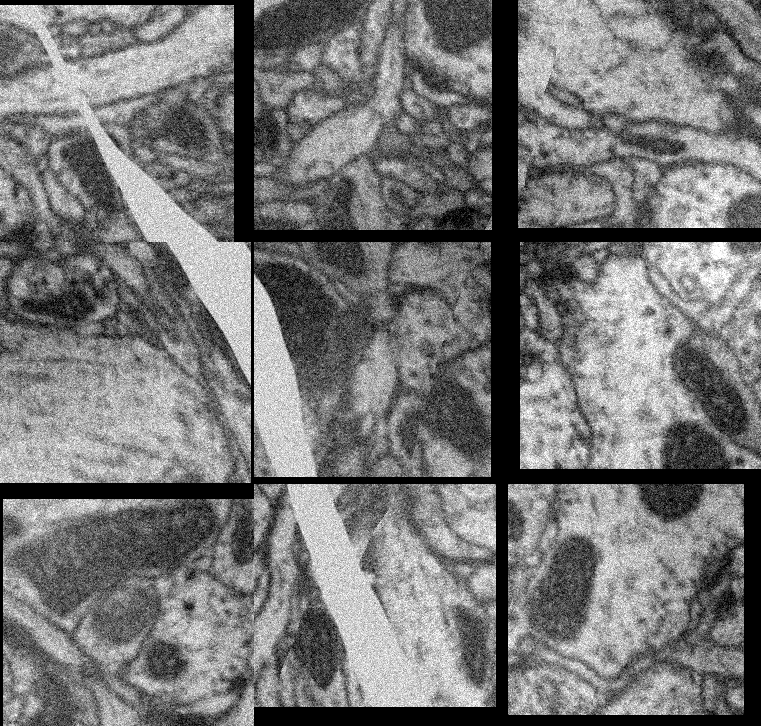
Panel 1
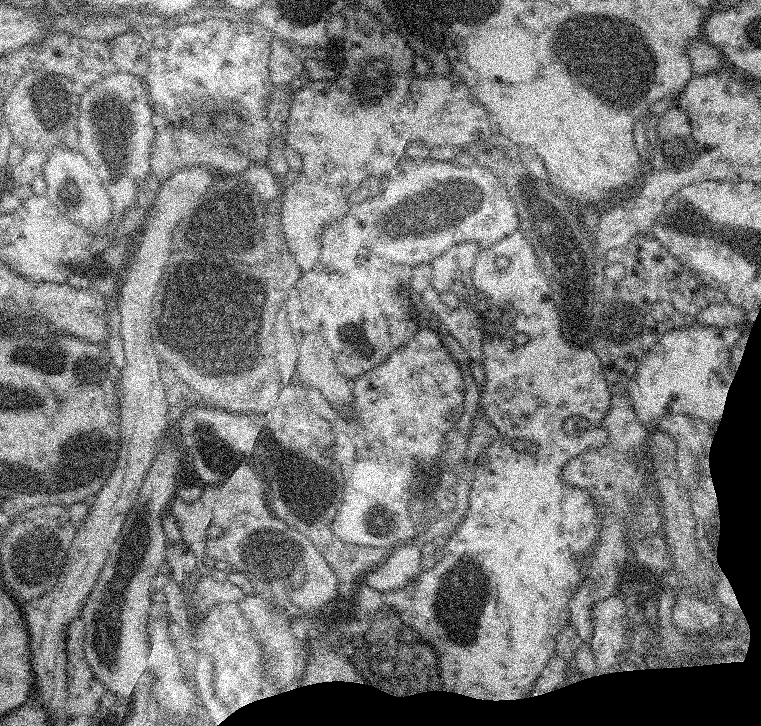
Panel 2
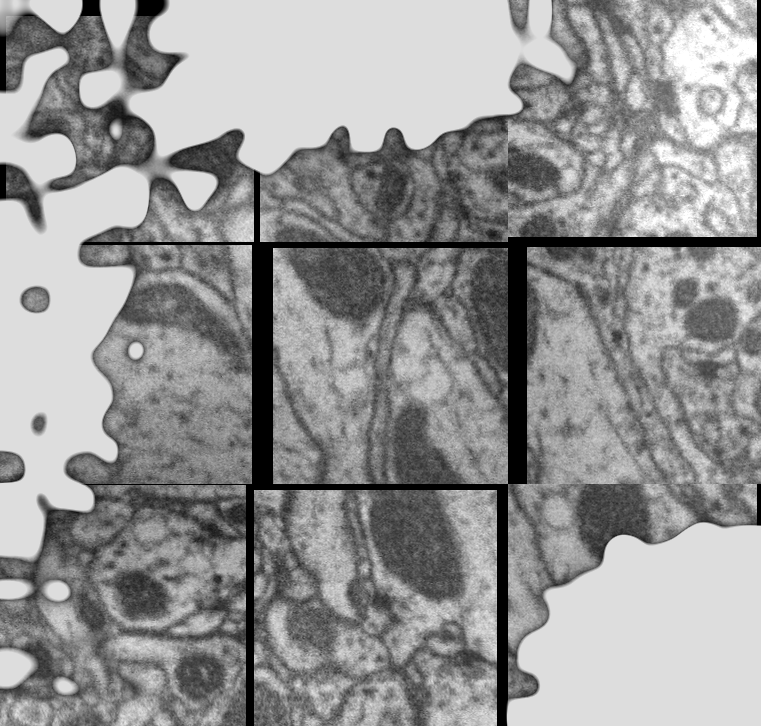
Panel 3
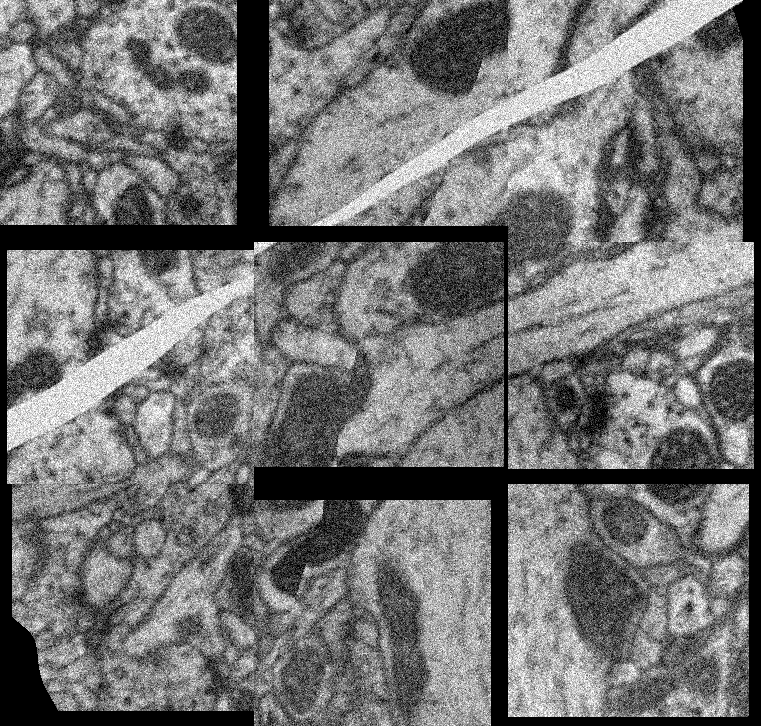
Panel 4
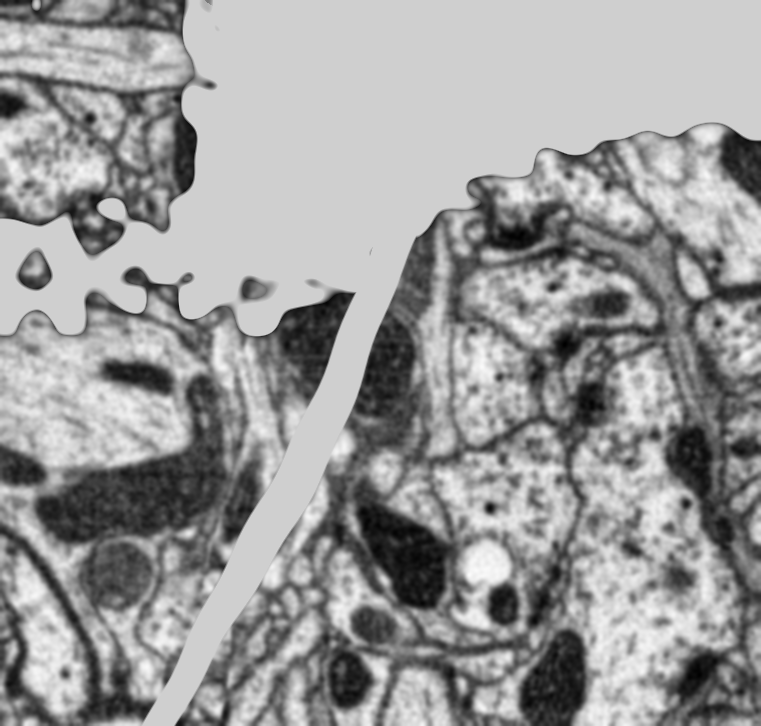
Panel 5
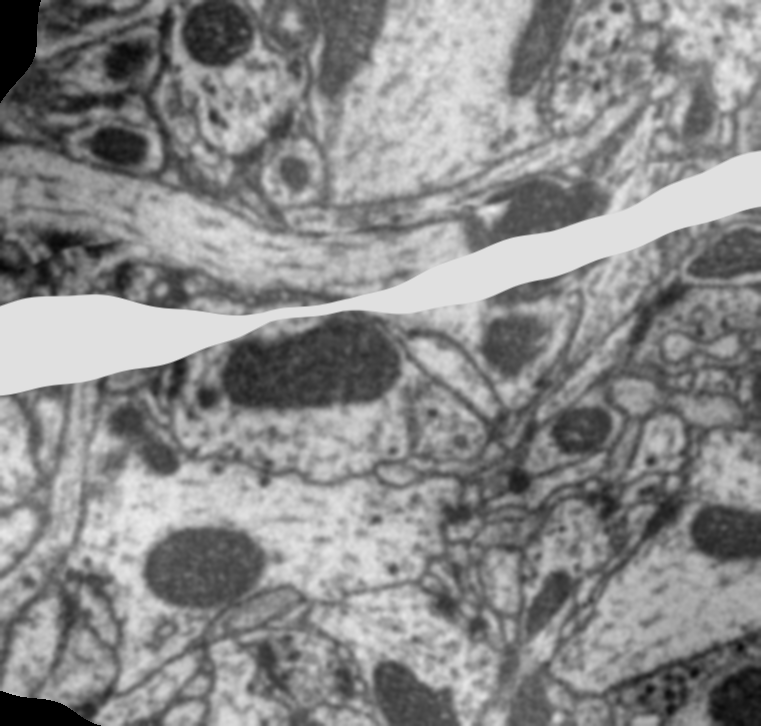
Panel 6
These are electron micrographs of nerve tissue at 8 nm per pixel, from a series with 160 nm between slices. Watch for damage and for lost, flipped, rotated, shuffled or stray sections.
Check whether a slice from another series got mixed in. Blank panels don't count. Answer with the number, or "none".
none

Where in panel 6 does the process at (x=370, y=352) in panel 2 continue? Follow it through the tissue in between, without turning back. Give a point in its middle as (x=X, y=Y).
(x=446, y=429)

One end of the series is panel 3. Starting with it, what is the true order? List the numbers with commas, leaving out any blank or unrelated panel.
3, 4, 6, 1, 5, 2

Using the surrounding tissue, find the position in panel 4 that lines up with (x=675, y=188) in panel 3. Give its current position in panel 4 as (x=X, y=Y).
(x=103, y=88)

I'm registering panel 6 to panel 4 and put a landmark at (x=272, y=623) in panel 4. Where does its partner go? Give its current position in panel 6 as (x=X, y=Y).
(x=597, y=167)

